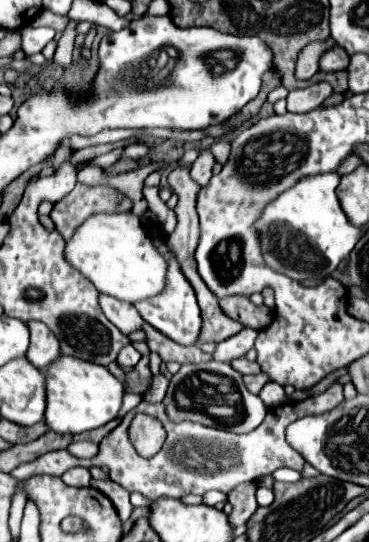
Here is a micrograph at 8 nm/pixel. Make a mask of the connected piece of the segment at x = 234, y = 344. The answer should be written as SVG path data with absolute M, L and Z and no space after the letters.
M248 327L248 329L242 329L242 331L236 333L232 339L226 339L226 341L218 343L218 345L216 345L216 351L212 353L212 357L214 357L216 361L226 361L226 363L230 363L232 359L246 355L248 349L252 349L256 337L258 337L256 329L250 329L250 327Z

